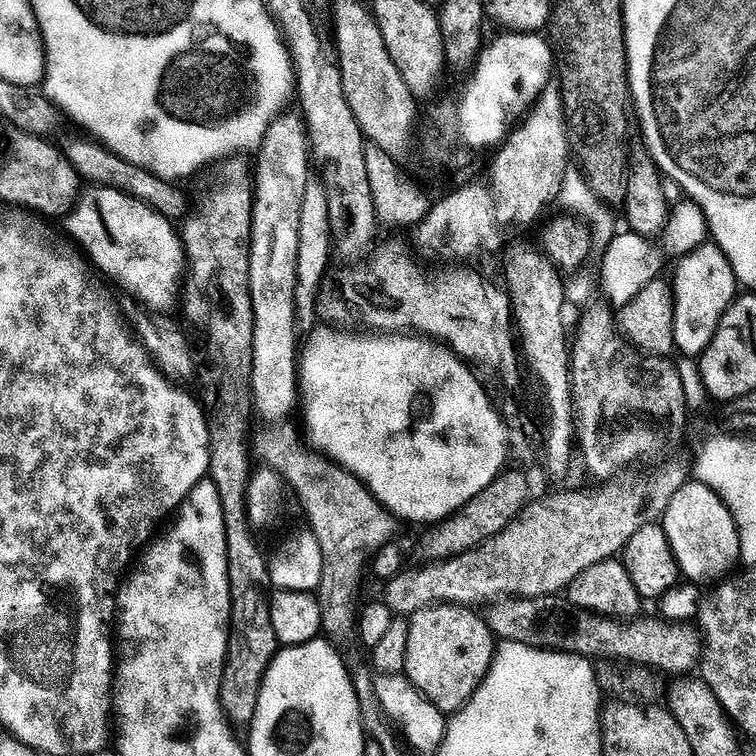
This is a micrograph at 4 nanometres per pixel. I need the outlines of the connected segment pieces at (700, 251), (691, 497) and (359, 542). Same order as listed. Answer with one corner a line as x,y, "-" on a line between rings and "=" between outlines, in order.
705,242
701,248
695,248
690,254
679,257
676,268
676,277
670,280
672,294
676,298
674,306
674,338
676,339
675,351
681,357
699,358
710,346
726,310
738,295
738,281
726,254
715,242
=
699,480
684,485
672,498
662,514
662,527
670,539
681,575
698,586
707,586
723,581
742,558
740,532
716,492
=
282,422
278,430
264,430
255,444
252,444
252,454
266,463
271,471
276,471
285,480
289,489
300,498
300,502
308,518
308,528
318,540
322,549
323,572
328,572
328,576
322,574
320,583
319,598
324,615
323,635
328,638
332,636
344,636
348,631
353,631
356,620
356,608
352,606
350,600
355,596
362,576
361,570
354,565
360,561
363,552
377,552
389,541
395,539
399,533
400,522
387,508
377,502
376,496
371,493
371,489
365,487
363,483
352,472
348,472
335,461
329,460
323,453
310,449
300,444
297,432
290,426

